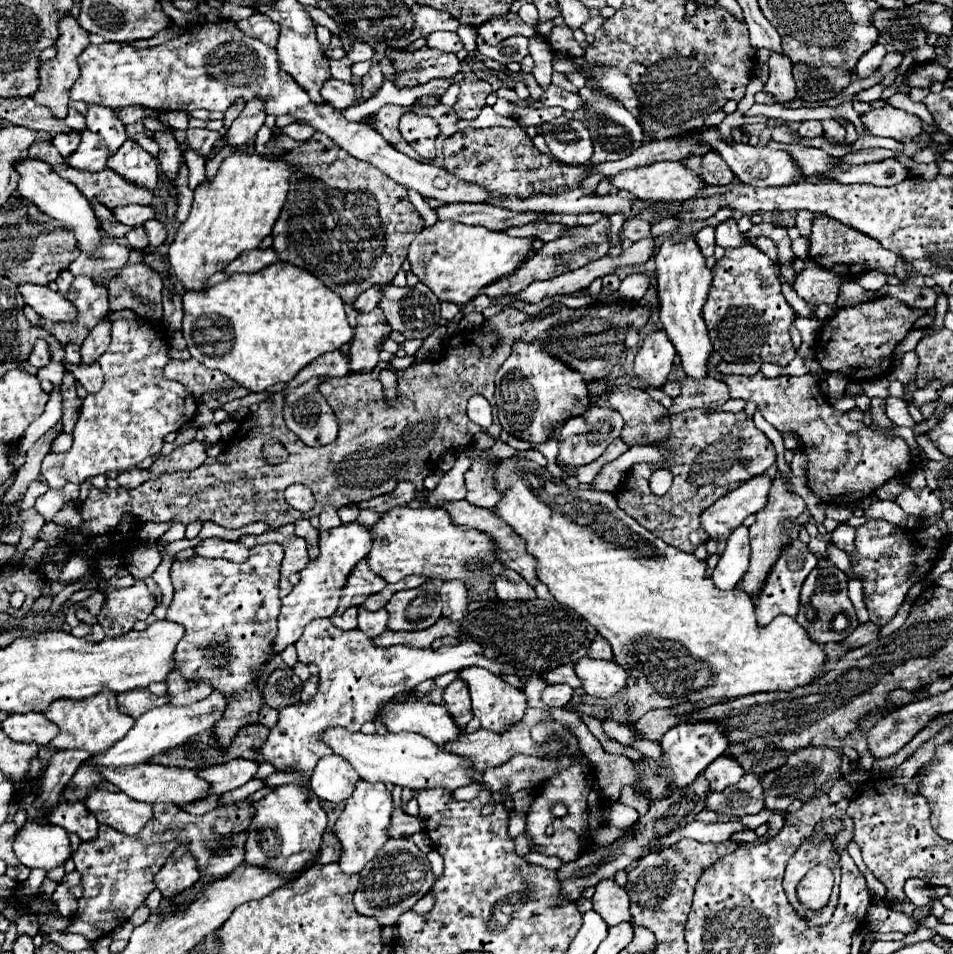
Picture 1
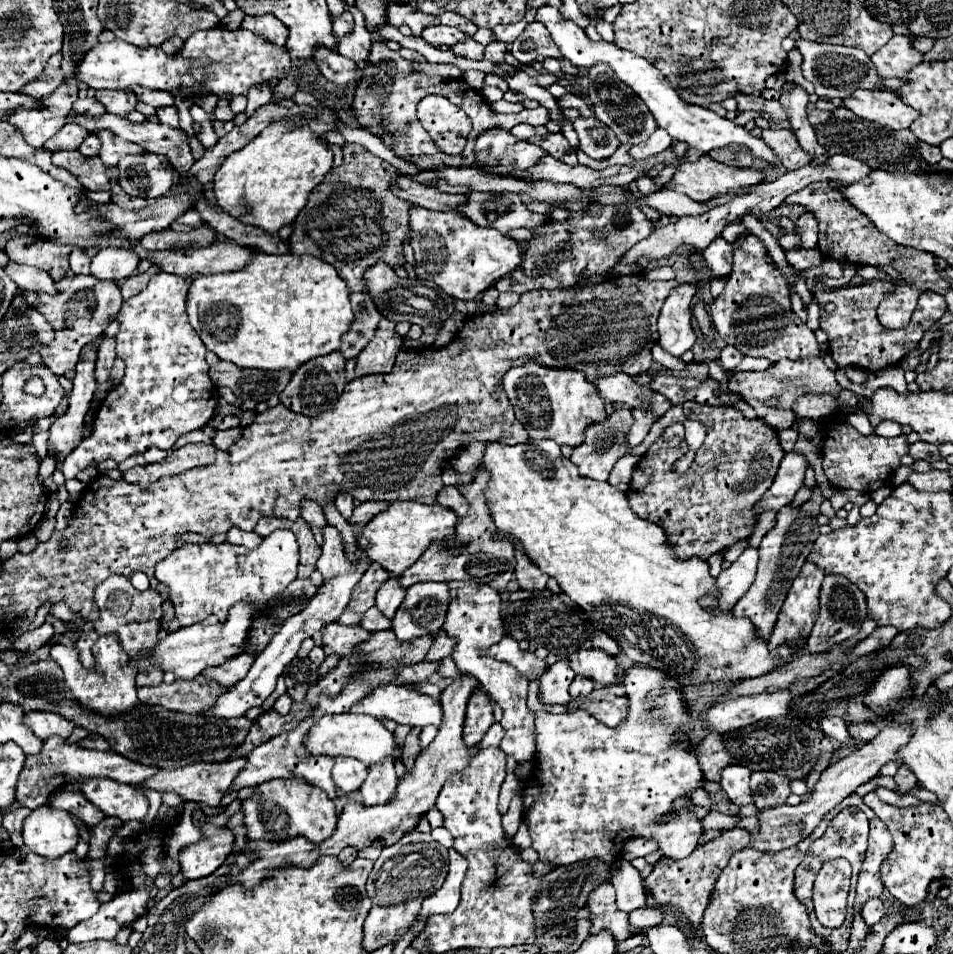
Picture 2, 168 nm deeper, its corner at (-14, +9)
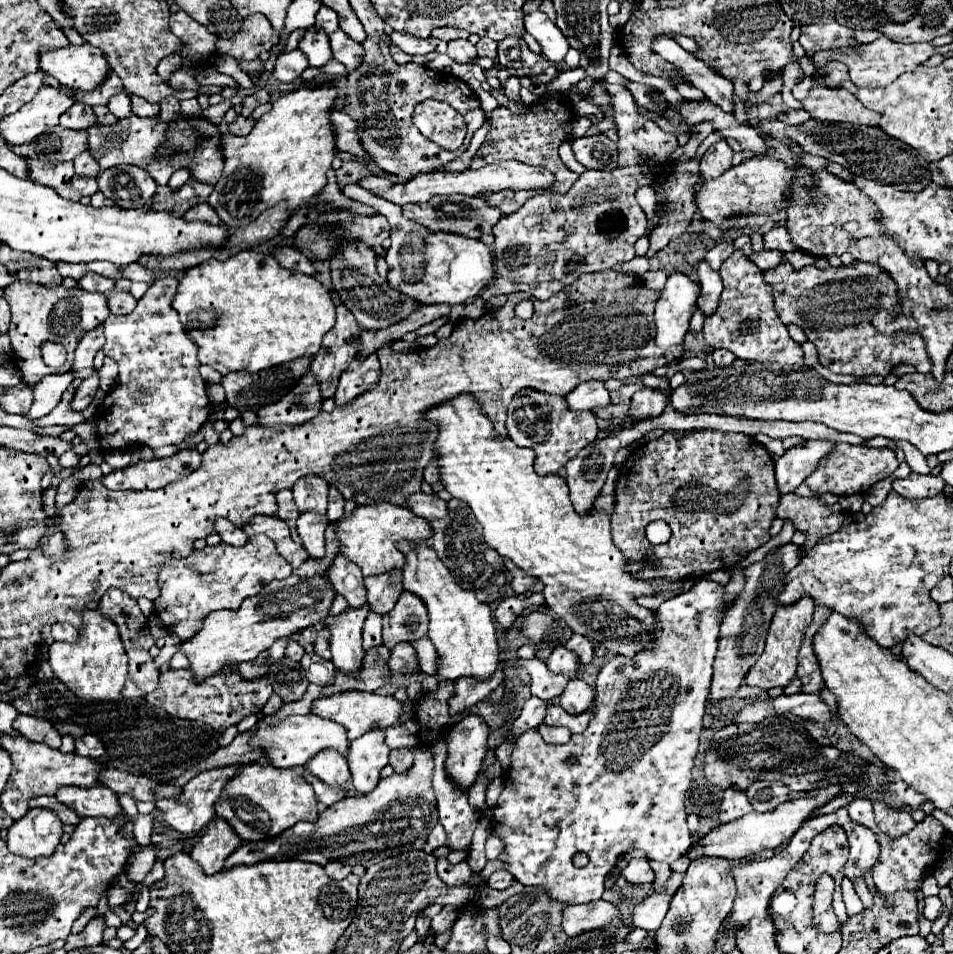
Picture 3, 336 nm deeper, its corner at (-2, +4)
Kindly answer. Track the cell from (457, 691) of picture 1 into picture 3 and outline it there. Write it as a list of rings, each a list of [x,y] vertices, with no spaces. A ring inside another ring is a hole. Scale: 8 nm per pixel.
[[[468,715],[458,725],[454,725],[446,737],[446,771],[450,771],[450,779],[458,779],[458,783],[466,787],[466,783],[474,783],[478,777],[482,755],[488,751],[488,725],[482,717]]]

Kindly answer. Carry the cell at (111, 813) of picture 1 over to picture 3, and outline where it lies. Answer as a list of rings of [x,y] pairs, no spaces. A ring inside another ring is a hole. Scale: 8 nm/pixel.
[[[104,785],[98,787],[60,787],[54,795],[60,803],[80,817],[116,817],[122,813],[118,797]]]

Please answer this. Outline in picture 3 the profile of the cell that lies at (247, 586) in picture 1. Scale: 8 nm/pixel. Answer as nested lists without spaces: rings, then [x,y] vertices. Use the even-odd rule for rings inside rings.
[[[252,535],[242,547],[220,543],[216,547],[192,551],[186,559],[168,561],[160,571],[162,593],[154,601],[156,615],[170,633],[184,641],[202,628],[204,617],[210,611],[236,611],[242,599],[258,595],[272,579],[286,579],[290,573],[292,567],[278,555],[276,545],[266,535]]]

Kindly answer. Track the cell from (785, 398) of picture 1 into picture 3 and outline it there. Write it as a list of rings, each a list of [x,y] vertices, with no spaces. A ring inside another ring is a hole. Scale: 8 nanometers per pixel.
[[[838,443],[834,453],[830,453],[826,459],[820,461],[818,469],[808,477],[808,487],[814,495],[824,493],[836,493],[836,495],[862,495],[866,493],[876,481],[890,477],[898,469],[898,459],[892,449],[874,449],[866,445],[850,445],[850,443]]]

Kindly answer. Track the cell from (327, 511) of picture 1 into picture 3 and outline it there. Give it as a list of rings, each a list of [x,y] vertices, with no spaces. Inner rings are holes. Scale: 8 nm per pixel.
[[[330,487],[330,497],[328,497],[328,519],[334,523],[342,517],[344,513],[344,499],[342,499],[342,493],[336,489],[336,487]]]

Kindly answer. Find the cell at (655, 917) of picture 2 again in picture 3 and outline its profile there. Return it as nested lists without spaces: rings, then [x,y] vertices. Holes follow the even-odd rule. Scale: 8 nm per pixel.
[[[672,873],[660,891],[654,891],[650,897],[638,903],[634,907],[634,927],[646,929],[650,933],[656,931],[668,911],[668,905],[674,893],[678,891],[678,887],[682,887],[682,879],[684,879],[684,873]]]

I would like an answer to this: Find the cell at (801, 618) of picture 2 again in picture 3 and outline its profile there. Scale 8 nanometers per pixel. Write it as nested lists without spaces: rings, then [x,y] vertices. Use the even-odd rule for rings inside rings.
[[[802,597],[798,603],[790,607],[778,607],[768,631],[766,639],[766,649],[756,661],[756,665],[750,669],[746,675],[746,685],[758,687],[762,691],[768,691],[772,687],[786,687],[794,677],[796,677],[796,667],[798,667],[798,651],[804,639],[804,633],[808,625],[812,623],[812,613],[814,613],[814,601],[810,597]]]

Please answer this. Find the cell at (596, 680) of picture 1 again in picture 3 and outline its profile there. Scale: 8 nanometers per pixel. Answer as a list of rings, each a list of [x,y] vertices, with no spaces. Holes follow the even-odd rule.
[[[556,645],[552,649],[550,657],[546,659],[546,665],[552,673],[564,673],[564,675],[570,675],[570,677],[576,677],[576,671],[580,669],[578,657],[562,645]]]

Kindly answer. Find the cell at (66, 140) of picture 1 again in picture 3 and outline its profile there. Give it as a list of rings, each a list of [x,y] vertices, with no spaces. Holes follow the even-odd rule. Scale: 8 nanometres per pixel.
[[[84,151],[82,155],[78,155],[78,159],[74,159],[74,169],[80,177],[96,177],[100,173],[100,167],[90,155],[90,151]]]

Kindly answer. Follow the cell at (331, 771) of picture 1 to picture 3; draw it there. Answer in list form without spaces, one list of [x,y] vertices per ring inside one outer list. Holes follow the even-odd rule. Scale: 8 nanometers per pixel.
[[[320,751],[306,763],[308,771],[318,777],[326,785],[344,785],[350,779],[348,763],[344,755],[338,755],[338,751]]]

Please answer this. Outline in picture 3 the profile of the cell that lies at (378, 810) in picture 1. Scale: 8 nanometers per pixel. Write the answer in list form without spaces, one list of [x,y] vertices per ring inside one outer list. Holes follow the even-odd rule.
[[[374,729],[350,743],[348,765],[356,793],[370,793],[378,781],[380,771],[388,765],[390,747],[384,741],[384,729]]]

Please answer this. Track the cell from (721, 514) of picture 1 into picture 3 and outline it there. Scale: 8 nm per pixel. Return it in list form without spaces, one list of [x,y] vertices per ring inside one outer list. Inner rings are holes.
[[[804,441],[776,459],[776,483],[780,493],[792,493],[834,449],[832,441]]]

